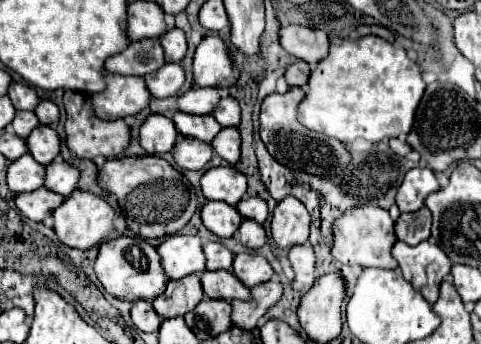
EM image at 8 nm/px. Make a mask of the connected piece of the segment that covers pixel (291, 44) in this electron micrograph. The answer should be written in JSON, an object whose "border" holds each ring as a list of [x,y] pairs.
{"border":[[[286,26],[280,30],[280,42],[292,56],[316,66],[328,56],[328,34],[310,26]]]}

